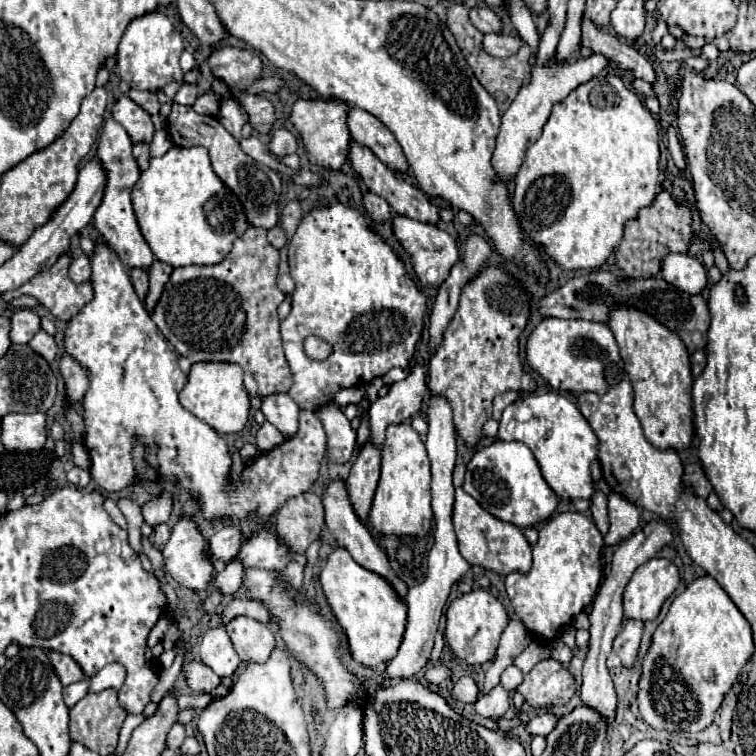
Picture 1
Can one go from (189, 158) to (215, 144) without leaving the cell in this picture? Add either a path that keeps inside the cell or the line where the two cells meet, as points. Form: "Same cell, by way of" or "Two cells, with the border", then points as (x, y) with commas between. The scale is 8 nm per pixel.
Two cells, with the border (173, 145), (186, 148), (205, 147), (208, 151), (213, 171), (225, 184), (225, 187), (228, 187), (235, 194), (239, 203), (243, 206), (246, 218)

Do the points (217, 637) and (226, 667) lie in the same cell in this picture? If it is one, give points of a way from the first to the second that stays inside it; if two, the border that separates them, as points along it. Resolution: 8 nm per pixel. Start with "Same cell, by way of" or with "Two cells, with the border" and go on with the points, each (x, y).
Same cell, by way of (222, 652)

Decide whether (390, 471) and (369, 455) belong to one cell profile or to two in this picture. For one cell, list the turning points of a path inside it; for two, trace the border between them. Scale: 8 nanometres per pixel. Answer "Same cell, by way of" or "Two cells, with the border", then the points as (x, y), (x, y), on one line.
Two cells, with the border (367, 523), (369, 513), (371, 512), (373, 499), (375, 498), (375, 491), (377, 490), (378, 482), (380, 479), (380, 448)

